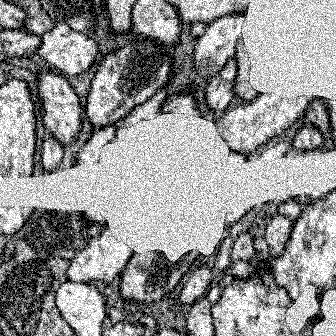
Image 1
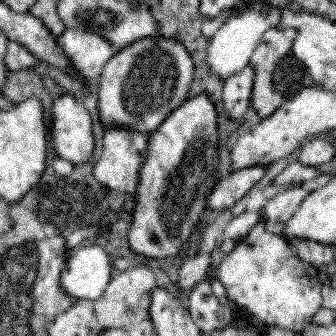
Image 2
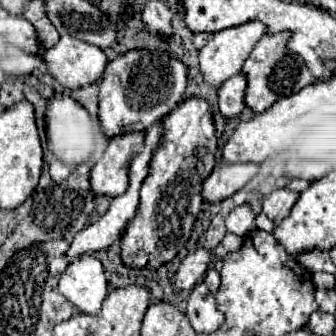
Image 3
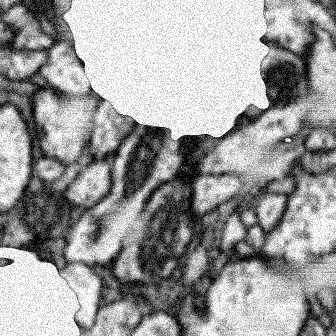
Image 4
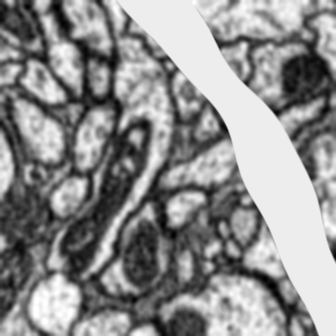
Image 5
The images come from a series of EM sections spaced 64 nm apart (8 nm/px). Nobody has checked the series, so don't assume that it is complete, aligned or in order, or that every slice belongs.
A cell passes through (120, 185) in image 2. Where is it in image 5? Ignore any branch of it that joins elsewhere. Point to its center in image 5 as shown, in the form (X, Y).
(64, 202)

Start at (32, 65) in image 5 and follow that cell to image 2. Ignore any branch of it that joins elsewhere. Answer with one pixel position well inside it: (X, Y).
(88, 54)

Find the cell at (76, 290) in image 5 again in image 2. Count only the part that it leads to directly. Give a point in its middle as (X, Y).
(86, 275)

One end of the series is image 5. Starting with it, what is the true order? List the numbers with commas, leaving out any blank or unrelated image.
5, 4, 1, 3, 2

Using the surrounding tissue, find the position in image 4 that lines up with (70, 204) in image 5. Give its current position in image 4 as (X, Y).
(84, 197)

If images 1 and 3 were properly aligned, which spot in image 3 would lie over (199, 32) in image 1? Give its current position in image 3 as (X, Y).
(198, 48)

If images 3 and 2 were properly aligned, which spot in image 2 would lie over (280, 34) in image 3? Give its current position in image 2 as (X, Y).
(279, 35)

